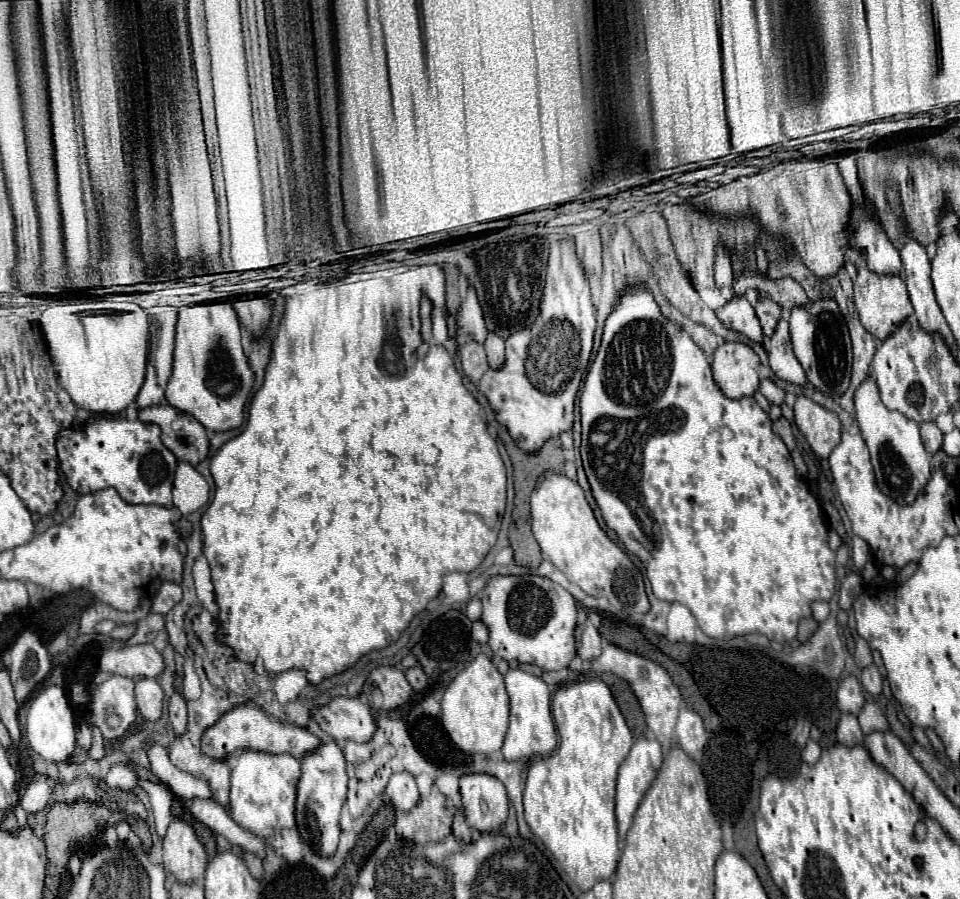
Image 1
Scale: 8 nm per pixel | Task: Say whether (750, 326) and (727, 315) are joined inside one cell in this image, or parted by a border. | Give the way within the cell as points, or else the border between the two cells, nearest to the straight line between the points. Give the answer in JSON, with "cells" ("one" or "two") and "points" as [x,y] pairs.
{"cells":"one","points":[[748,318]]}

